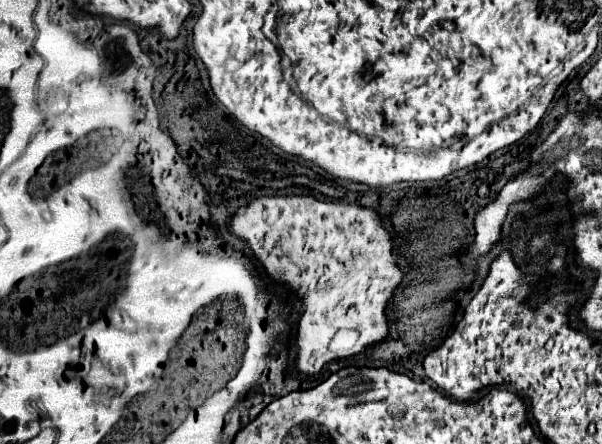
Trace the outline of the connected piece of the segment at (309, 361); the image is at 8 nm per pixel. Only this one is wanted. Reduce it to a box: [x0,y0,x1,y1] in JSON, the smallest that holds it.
[228,196,404,374]

